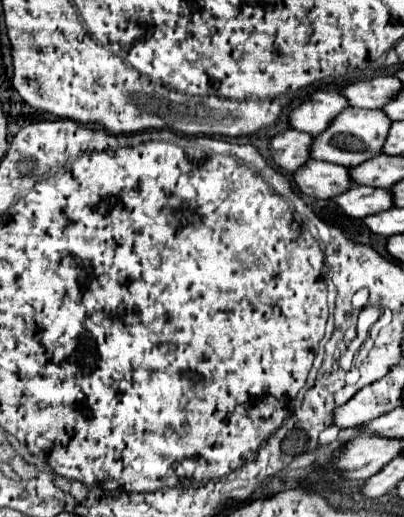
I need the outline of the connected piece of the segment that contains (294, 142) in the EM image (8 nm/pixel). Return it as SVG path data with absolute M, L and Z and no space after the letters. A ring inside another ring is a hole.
M289 129L281 135L275 135L271 139L273 161L287 173L295 173L311 159L313 141L315 137L311 133L297 131L297 129Z

